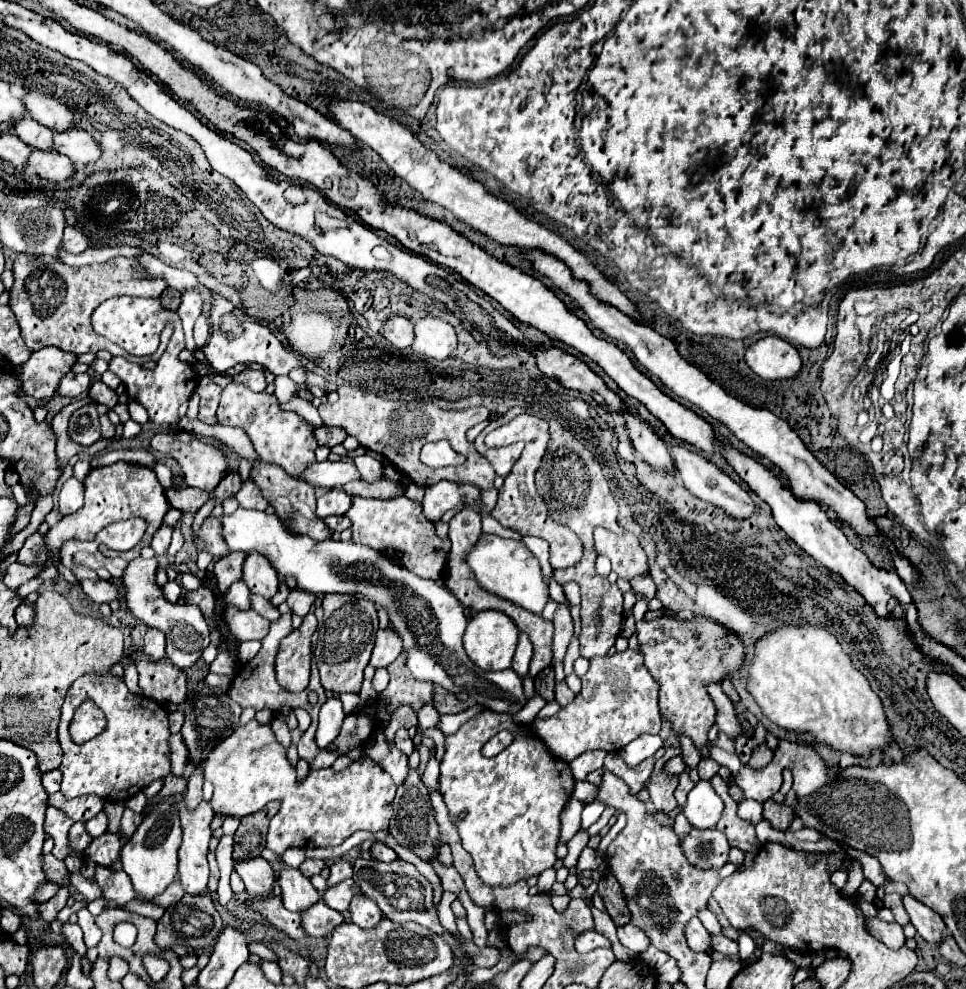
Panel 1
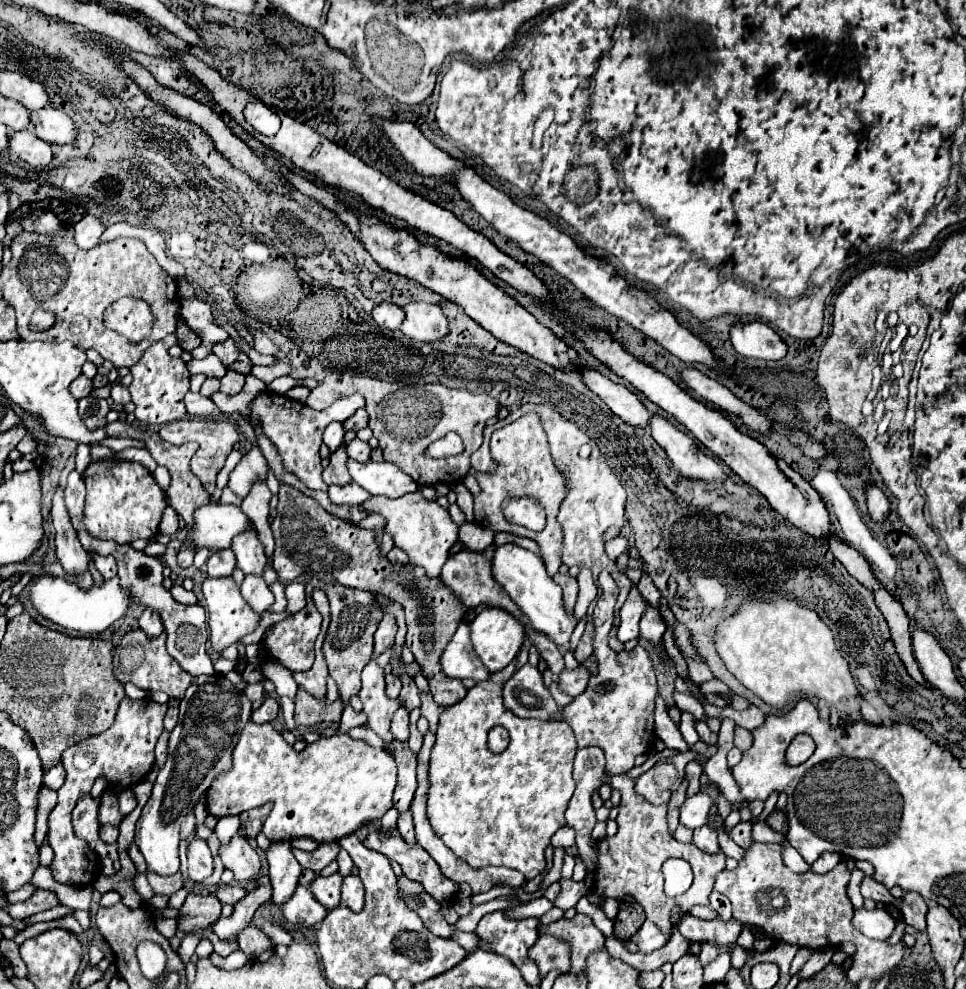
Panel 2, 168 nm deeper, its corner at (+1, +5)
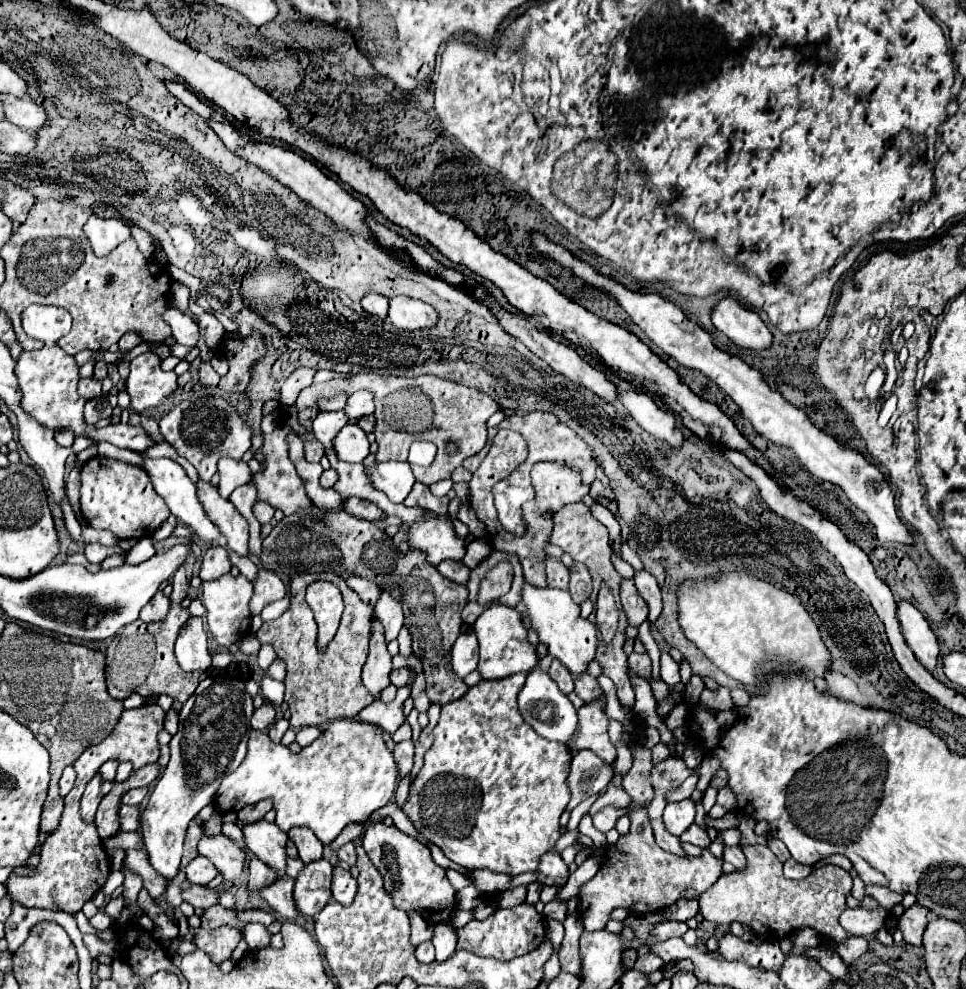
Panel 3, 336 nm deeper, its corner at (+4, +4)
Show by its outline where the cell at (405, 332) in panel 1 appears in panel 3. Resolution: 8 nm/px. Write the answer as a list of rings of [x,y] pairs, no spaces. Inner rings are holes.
[[[373,291],[365,293],[363,299],[361,299],[361,305],[363,305],[363,309],[365,309],[367,313],[371,313],[371,315],[377,315],[377,317],[381,317],[381,319],[387,317],[389,299],[383,297],[383,295],[379,295],[379,293],[373,293]]]

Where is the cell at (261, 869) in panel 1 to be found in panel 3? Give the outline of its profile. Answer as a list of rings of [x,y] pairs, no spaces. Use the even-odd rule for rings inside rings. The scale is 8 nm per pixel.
[[[223,833],[213,837],[203,835],[199,841],[199,853],[215,863],[217,871],[223,875],[225,881],[233,881],[243,873],[245,853]]]

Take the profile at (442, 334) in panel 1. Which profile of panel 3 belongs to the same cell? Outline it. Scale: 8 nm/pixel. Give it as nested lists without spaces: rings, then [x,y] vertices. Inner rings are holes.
[[[391,297],[389,299],[389,313],[387,317],[391,319],[391,323],[399,329],[405,331],[415,331],[415,329],[431,329],[437,323],[437,311],[419,301],[419,299],[411,299],[411,297]]]

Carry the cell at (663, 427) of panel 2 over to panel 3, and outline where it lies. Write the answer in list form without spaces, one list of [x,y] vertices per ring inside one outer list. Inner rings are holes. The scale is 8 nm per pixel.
[[[627,389],[619,391],[617,397],[621,405],[627,405],[627,411],[633,415],[633,419],[653,437],[665,439],[671,447],[679,447],[683,443],[683,433],[675,425],[675,415],[661,409],[647,393]]]

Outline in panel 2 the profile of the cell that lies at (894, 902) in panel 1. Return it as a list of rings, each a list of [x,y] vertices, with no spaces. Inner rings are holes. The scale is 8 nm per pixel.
[[[904,892],[904,896],[900,900],[896,900],[898,910],[902,912],[902,918],[908,926],[914,926],[916,930],[924,930],[926,928],[926,900],[916,894],[916,892]]]

